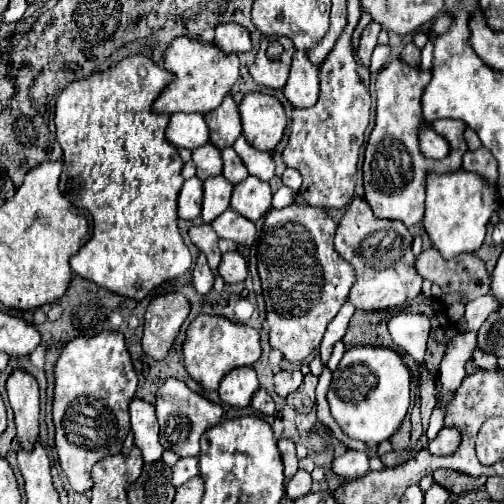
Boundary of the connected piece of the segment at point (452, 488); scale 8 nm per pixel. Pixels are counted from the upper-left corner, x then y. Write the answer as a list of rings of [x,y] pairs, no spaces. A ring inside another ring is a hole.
[[[438,469],[433,473],[435,483],[441,485],[454,495],[462,495],[468,491],[476,491],[486,483],[486,477],[470,477],[451,469]]]

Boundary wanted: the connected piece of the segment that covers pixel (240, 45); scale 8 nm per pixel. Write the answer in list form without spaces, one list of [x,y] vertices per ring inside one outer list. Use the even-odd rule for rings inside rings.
[[[222,23],[216,27],[214,45],[224,53],[244,53],[252,49],[250,31],[238,23]]]

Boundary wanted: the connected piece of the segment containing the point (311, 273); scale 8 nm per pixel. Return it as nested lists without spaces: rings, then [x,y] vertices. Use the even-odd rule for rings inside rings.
[[[292,203],[286,209],[270,209],[264,221],[264,235],[258,239],[258,273],[262,279],[264,301],[266,301],[266,323],[270,327],[272,349],[282,351],[288,361],[302,361],[314,349],[318,349],[326,325],[336,317],[340,307],[346,303],[350,287],[354,285],[354,267],[346,263],[334,249],[334,221],[324,209],[312,205]]]

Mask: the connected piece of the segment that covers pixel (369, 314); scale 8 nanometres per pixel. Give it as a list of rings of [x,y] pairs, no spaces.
[[[356,311],[354,317],[350,319],[348,331],[342,337],[342,343],[350,347],[390,347],[392,349],[392,339],[388,335],[388,319],[392,317],[392,311]]]

